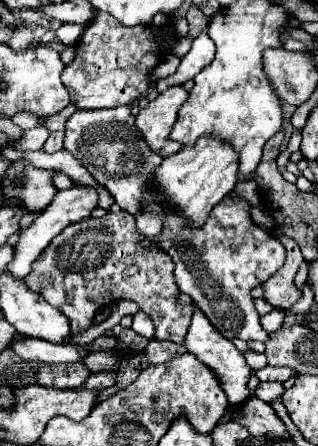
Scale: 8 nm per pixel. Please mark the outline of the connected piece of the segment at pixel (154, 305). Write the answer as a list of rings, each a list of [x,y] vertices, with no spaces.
[[[127,211],[107,213],[105,217],[85,217],[81,221],[71,223],[67,229],[59,233],[59,237],[55,237],[55,241],[51,241],[51,245],[47,245],[47,249],[39,255],[39,261],[35,261],[31,273],[25,277],[25,285],[33,293],[41,295],[49,305],[59,309],[71,321],[73,335],[83,333],[85,329],[91,327],[97,309],[117,303],[119,299],[131,299],[151,317],[155,325],[155,339],[183,345],[195,307],[191,303],[181,305],[177,299],[179,287],[173,277],[171,257],[167,253],[161,253],[159,249],[141,247],[143,239],[145,235],[137,231],[135,217],[129,215]]]

